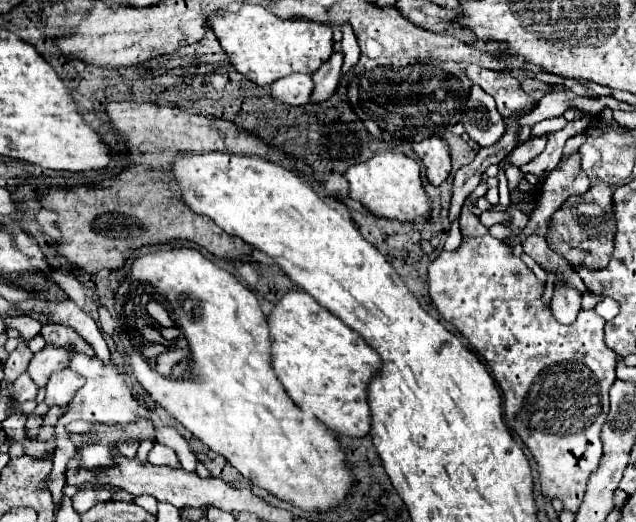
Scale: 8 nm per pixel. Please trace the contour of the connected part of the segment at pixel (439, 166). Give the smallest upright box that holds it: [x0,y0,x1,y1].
[413,136,451,186]

